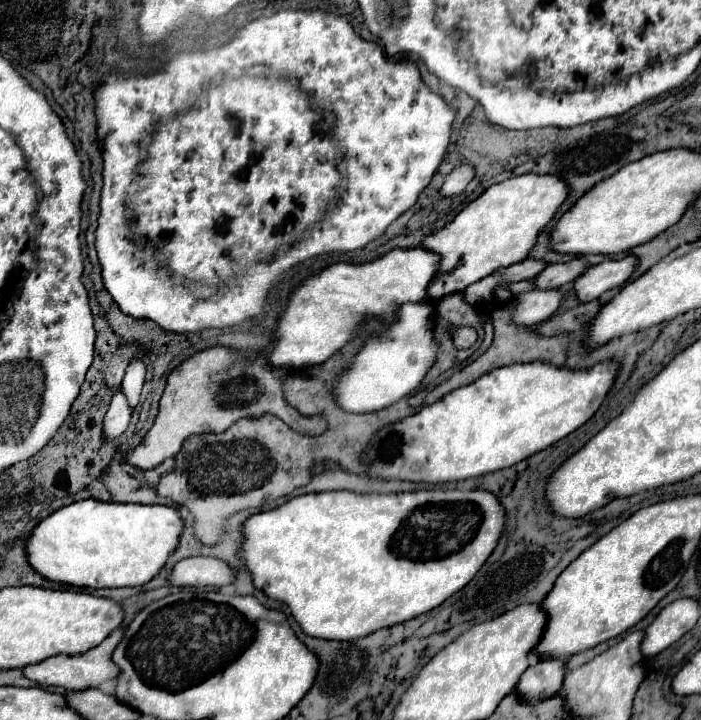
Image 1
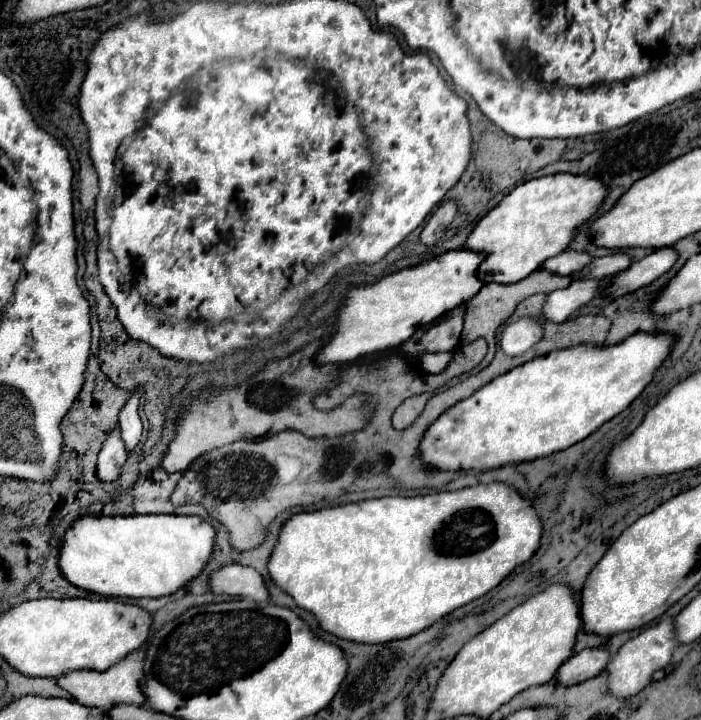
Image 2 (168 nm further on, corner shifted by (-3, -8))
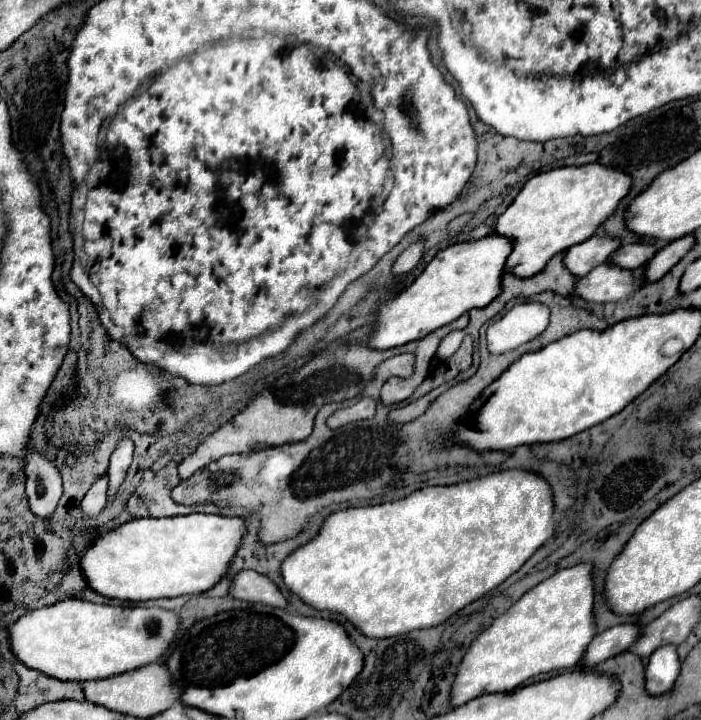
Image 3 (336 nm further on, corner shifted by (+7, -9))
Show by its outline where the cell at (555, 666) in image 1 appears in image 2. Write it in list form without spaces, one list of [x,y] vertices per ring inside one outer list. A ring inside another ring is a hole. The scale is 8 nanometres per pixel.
[[[594,648],[594,650],[582,650],[580,654],[574,654],[572,660],[566,660],[558,670],[556,670],[556,684],[562,686],[574,686],[580,684],[588,678],[594,678],[596,674],[602,672],[604,664],[610,660],[608,650],[604,648]]]

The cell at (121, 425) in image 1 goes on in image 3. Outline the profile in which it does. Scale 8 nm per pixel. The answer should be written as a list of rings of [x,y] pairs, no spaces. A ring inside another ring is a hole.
[[[106,475],[100,477],[82,499],[82,513],[86,519],[96,519],[106,507]]]

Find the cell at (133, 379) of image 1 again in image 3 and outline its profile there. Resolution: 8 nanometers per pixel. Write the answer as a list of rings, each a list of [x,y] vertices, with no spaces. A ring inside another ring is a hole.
[[[122,439],[116,447],[116,451],[110,457],[110,467],[108,467],[108,501],[114,501],[120,485],[126,479],[128,467],[132,463],[132,451],[134,445],[130,443],[130,439]]]

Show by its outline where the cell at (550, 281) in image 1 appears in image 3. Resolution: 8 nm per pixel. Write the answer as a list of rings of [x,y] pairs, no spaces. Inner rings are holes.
[[[630,243],[630,245],[622,245],[618,251],[614,251],[608,261],[616,263],[624,269],[636,269],[640,265],[646,265],[654,257],[656,251],[658,251],[658,247],[652,243]]]

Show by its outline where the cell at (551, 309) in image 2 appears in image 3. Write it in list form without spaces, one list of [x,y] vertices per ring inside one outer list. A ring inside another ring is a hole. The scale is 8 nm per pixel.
[[[602,263],[588,273],[588,277],[578,279],[574,289],[574,297],[594,301],[594,303],[610,303],[632,297],[636,291],[634,275],[628,269],[622,269],[614,263]]]

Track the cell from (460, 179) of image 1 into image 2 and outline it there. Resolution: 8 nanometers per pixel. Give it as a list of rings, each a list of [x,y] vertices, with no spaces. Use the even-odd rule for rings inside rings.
[[[446,200],[444,204],[440,204],[436,208],[436,212],[432,214],[432,218],[428,220],[426,228],[422,230],[420,234],[420,240],[426,244],[426,246],[432,246],[446,230],[446,226],[452,222],[452,218],[456,216],[458,212],[458,204],[454,200]]]

